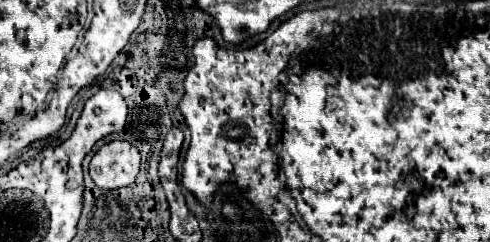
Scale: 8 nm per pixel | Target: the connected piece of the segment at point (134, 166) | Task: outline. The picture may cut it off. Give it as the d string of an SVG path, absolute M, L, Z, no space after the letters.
M109 142L97 150L89 164L93 182L103 190L117 190L135 182L139 174L139 150L125 142Z

